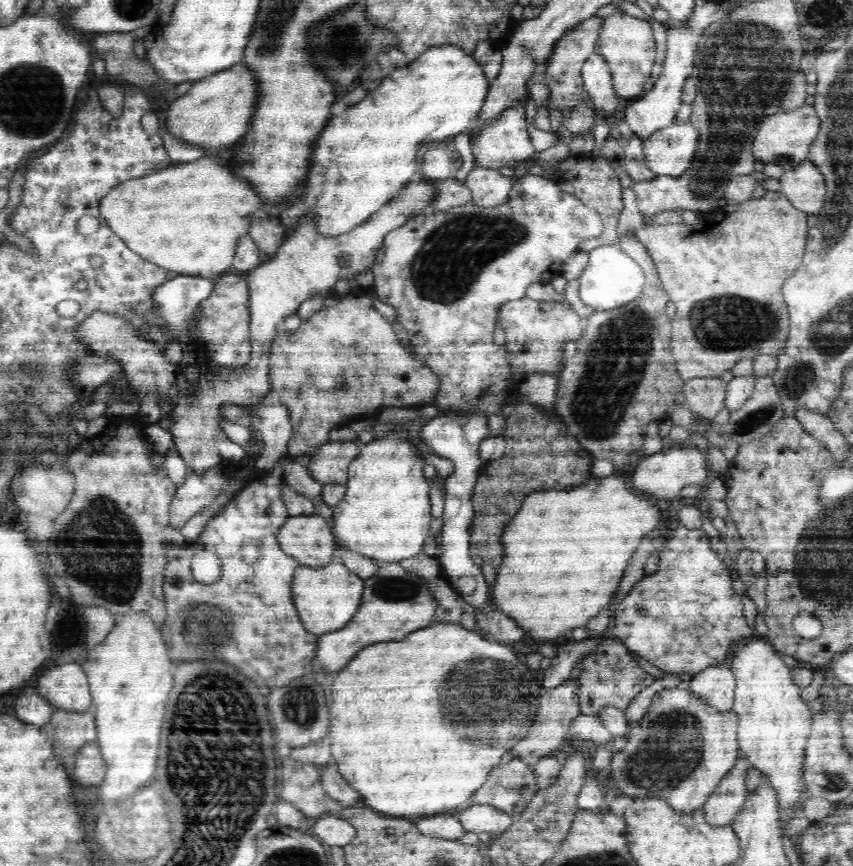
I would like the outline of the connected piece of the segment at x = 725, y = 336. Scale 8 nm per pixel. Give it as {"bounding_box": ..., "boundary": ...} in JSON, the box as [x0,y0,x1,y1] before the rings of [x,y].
{"bounding_box":[635,191,809,381],"boundary":[[[767,191],[761,198],[748,199],[741,203],[717,206],[713,210],[699,215],[696,225],[680,224],[645,224],[641,230],[635,232],[640,244],[650,253],[656,265],[663,289],[668,293],[669,300],[676,306],[676,316],[671,320],[671,353],[675,358],[678,374],[683,381],[698,377],[720,377],[724,370],[730,370],[736,362],[745,358],[755,358],[758,355],[772,355],[777,357],[786,350],[786,338],[790,330],[790,319],[786,301],[782,296],[782,286],[786,278],[802,264],[804,250],[809,231],[806,214],[798,210],[780,191]]]}

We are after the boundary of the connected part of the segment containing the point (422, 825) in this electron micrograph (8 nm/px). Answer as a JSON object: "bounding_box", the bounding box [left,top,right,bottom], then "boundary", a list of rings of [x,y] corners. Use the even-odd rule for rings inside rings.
{"bounding_box":[414,813,466,840],"boundary":[[[440,813],[438,815],[429,815],[430,818],[414,819],[416,828],[420,833],[436,838],[456,840],[464,836],[466,829],[460,824],[459,815],[450,813]]]}

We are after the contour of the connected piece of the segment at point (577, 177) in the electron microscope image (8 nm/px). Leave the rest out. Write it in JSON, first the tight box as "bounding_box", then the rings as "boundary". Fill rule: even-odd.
{"bounding_box":[558,153,624,253],"boundary":[[[591,153],[576,154],[572,159],[558,162],[558,172],[574,186],[574,196],[581,200],[586,206],[592,207],[601,214],[603,231],[600,236],[592,237],[581,242],[579,250],[589,253],[593,248],[611,245],[619,240],[617,233],[617,222],[620,212],[624,208],[622,202],[622,186],[616,172],[610,166],[607,158],[602,156],[592,157]]]}

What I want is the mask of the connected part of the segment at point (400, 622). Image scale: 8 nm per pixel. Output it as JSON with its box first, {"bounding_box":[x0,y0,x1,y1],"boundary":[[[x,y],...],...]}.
{"bounding_box":[312,562,436,672],"boundary":[[[390,562],[378,568],[378,573],[365,580],[362,592],[362,604],[354,618],[340,630],[319,636],[315,666],[312,672],[342,670],[348,660],[352,660],[364,646],[386,642],[386,640],[402,640],[406,634],[415,631],[434,621],[436,597],[422,579],[411,574],[399,562]]]}

